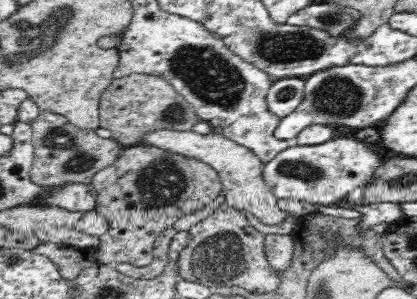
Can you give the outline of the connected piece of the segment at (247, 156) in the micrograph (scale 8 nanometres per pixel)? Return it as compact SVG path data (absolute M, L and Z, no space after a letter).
M159 129L145 133L142 145L159 147L188 158L198 159L210 165L220 177L222 193L226 197L225 203L229 206L235 206L235 209L239 209L239 211L247 210L247 213L265 213L265 217L256 217L265 225L281 225L289 217L295 217L289 211L283 211L276 206L277 199L263 179L264 165L259 160L259 156L255 155L255 152L251 151L251 149L221 134L213 131L200 134L193 131Z

